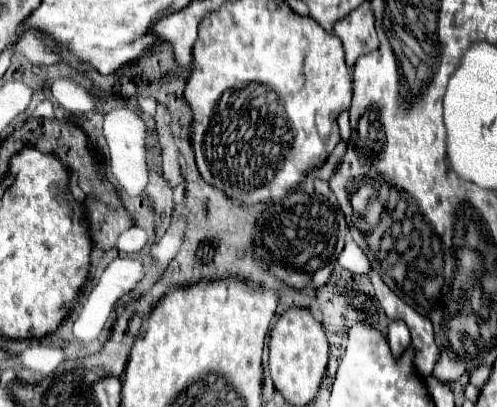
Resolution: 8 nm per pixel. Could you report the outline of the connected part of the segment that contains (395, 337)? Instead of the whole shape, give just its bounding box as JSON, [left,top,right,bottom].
[387,321,411,357]

